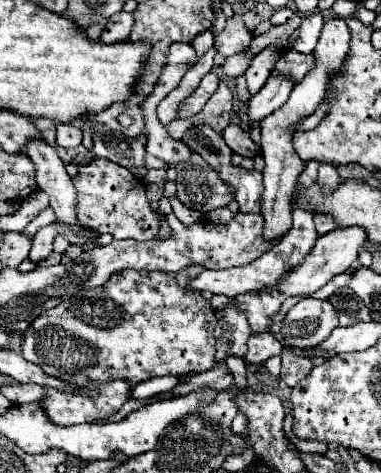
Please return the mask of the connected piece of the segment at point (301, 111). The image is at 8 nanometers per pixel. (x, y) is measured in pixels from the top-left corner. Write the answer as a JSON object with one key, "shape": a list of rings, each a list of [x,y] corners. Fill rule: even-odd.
{"shape":[[[342,18],[328,20],[322,28],[320,40],[314,50],[316,60],[314,60],[312,70],[300,82],[294,84],[294,90],[292,90],[288,102],[260,122],[260,126],[262,126],[262,142],[260,144],[262,144],[262,150],[264,150],[262,154],[266,160],[266,168],[262,172],[264,194],[262,194],[262,202],[260,202],[260,214],[264,218],[264,240],[268,240],[268,242],[282,238],[292,228],[292,200],[294,200],[294,192],[296,192],[296,180],[298,180],[300,172],[304,170],[304,162],[300,160],[300,156],[292,144],[292,138],[296,134],[296,124],[300,120],[312,116],[318,110],[318,106],[324,102],[328,84],[330,84],[332,76],[336,76],[340,72],[348,52],[350,52],[350,30],[348,30],[346,22]]]}

